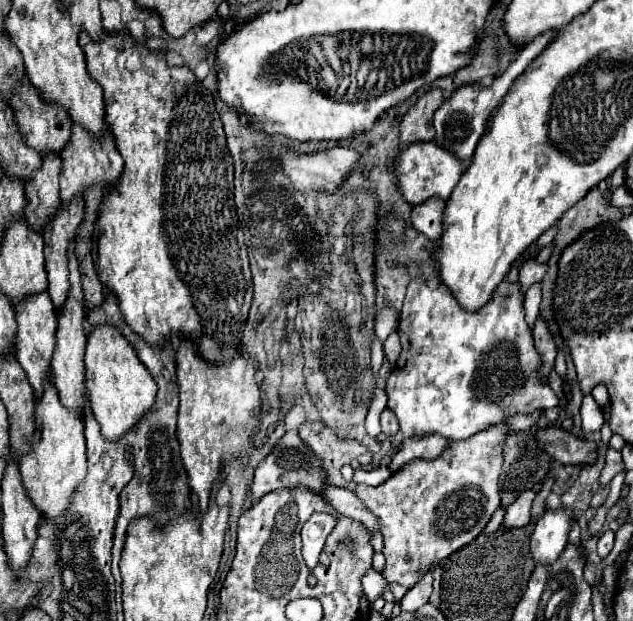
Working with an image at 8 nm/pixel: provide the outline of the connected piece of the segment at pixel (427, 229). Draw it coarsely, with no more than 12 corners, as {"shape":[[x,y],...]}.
{"shape":[[429,198],[411,212],[413,228],[431,240],[443,232],[445,200]]}

